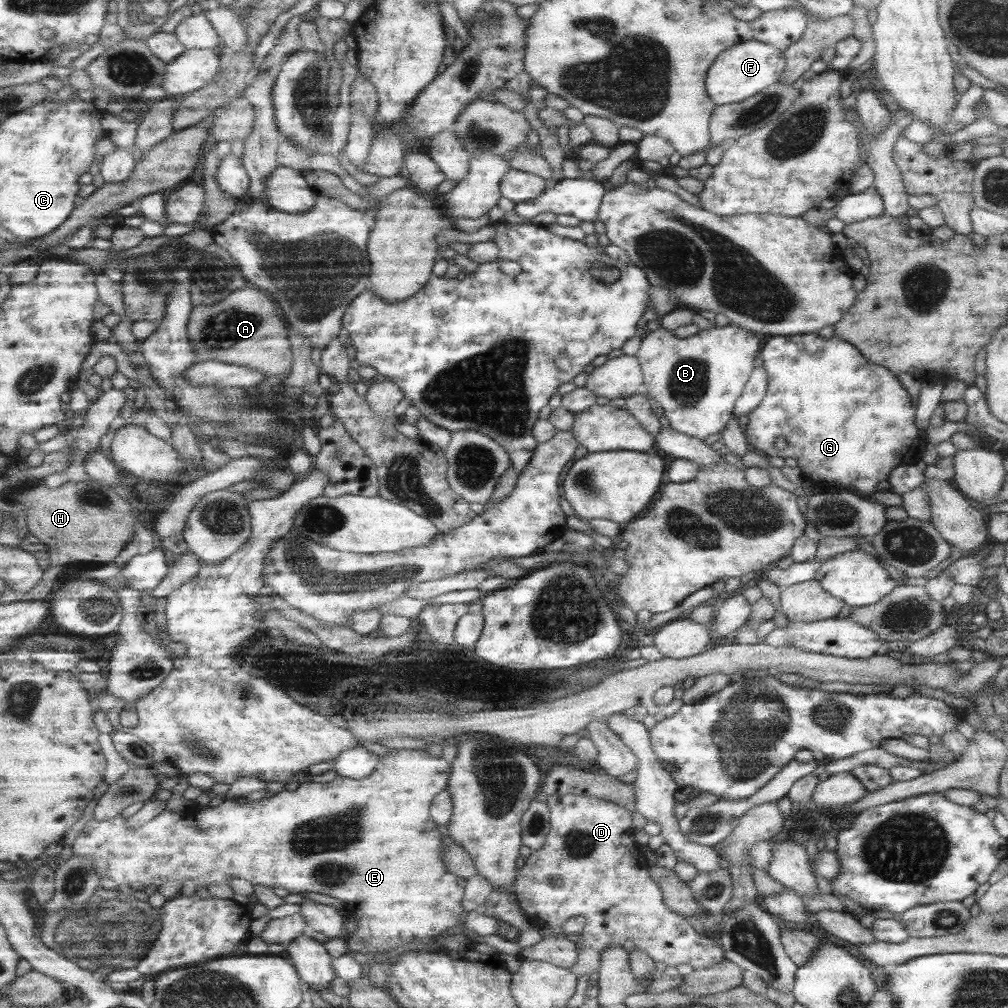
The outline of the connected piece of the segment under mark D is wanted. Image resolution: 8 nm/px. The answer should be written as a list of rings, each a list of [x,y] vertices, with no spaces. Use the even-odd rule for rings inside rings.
[[[552,795],[546,802],[550,818],[548,836],[544,844],[532,851],[525,858],[524,866],[518,869],[517,886],[513,893],[526,916],[542,922],[538,928],[551,926],[558,937],[546,937],[541,944],[524,948],[520,954],[528,960],[567,968],[577,977],[598,972],[600,959],[606,948],[622,946],[626,940],[630,940],[636,950],[645,952],[654,962],[662,962],[664,966],[689,964],[694,969],[704,969],[725,959],[718,940],[703,938],[685,916],[672,912],[664,904],[661,888],[650,876],[650,871],[640,865],[640,845],[633,839],[633,816],[628,810],[624,810],[622,805],[590,795]],[[574,916],[583,916],[585,920],[579,942],[570,941],[568,934],[561,929]]]

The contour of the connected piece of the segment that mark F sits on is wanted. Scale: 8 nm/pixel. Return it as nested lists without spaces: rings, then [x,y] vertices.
[[[748,40],[722,52],[708,68],[706,93],[716,106],[732,105],[750,99],[780,80],[785,70],[782,51],[756,40]]]

